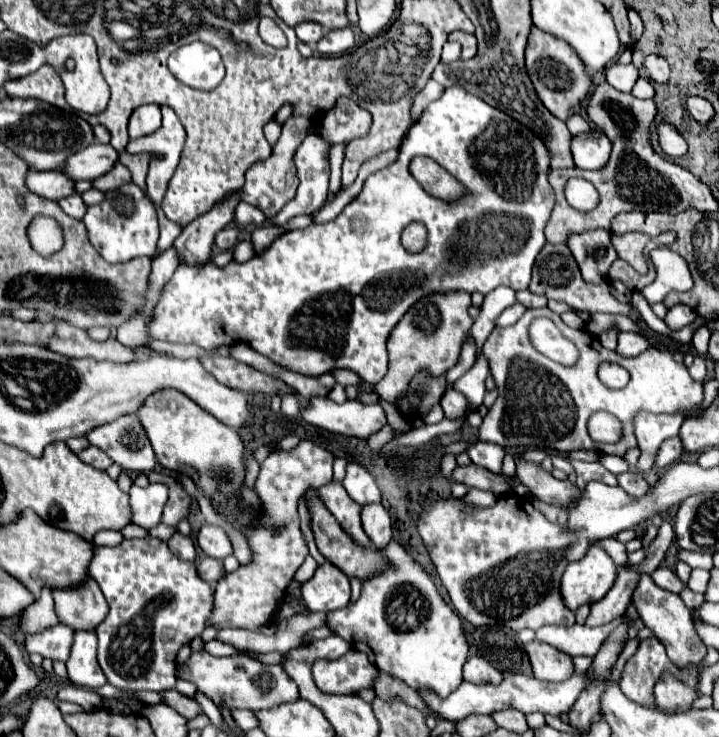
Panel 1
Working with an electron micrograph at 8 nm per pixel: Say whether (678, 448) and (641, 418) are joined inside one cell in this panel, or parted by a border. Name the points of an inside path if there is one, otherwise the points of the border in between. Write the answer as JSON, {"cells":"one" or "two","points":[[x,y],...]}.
{"cells":"two","points":[[653,465],[654,457],[656,456],[656,453],[658,452],[660,445],[667,438],[679,434]]}

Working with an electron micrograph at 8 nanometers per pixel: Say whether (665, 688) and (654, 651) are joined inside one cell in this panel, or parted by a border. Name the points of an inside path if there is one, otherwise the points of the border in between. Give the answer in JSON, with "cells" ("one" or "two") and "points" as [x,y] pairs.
{"cells":"two","points":[[655,704],[653,690],[664,671],[669,671],[677,678],[685,681],[690,688],[697,690]]}

